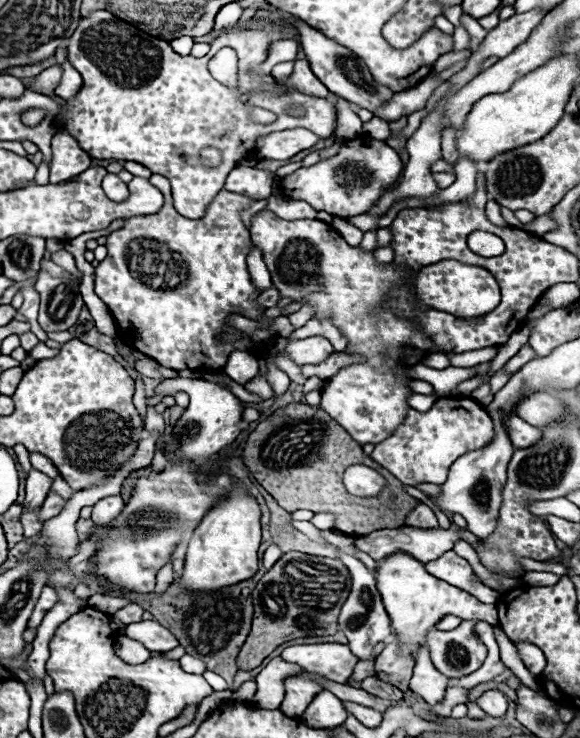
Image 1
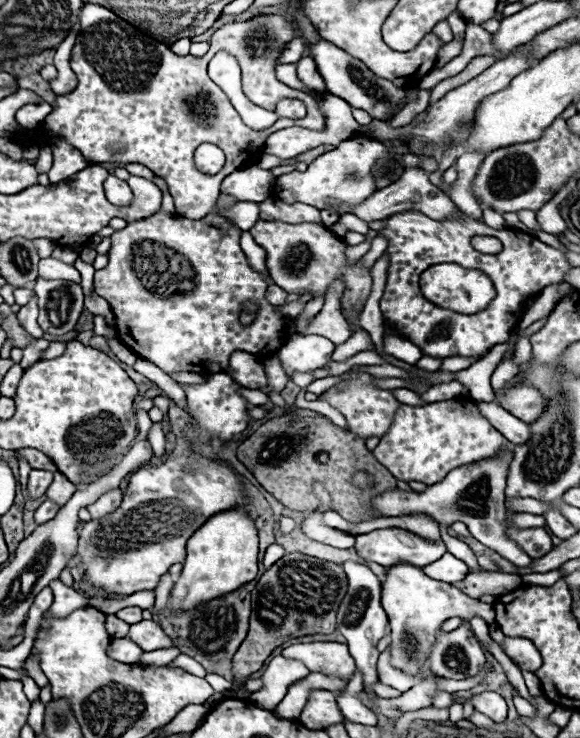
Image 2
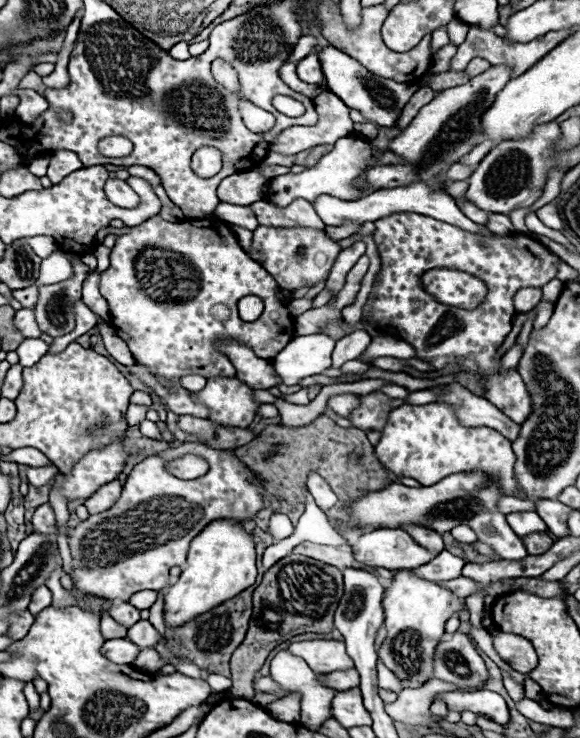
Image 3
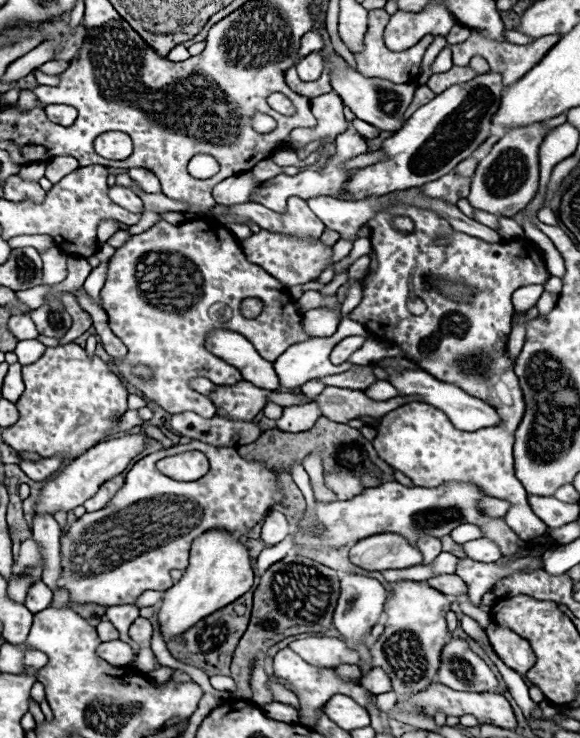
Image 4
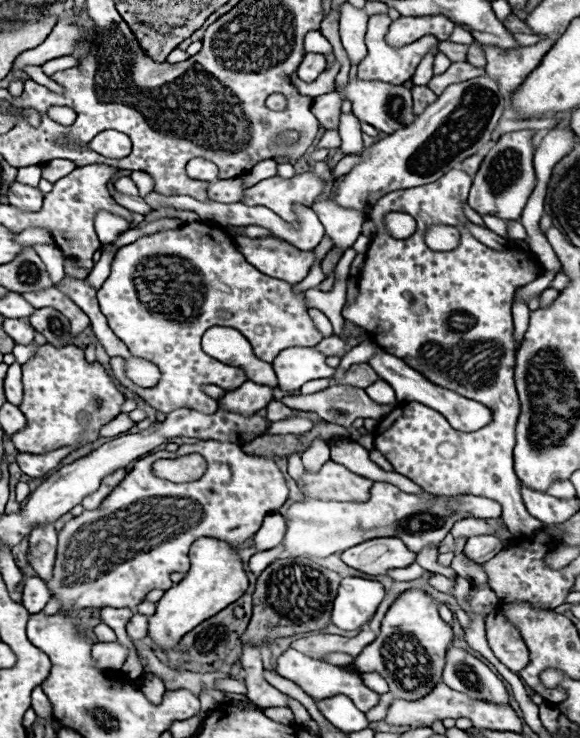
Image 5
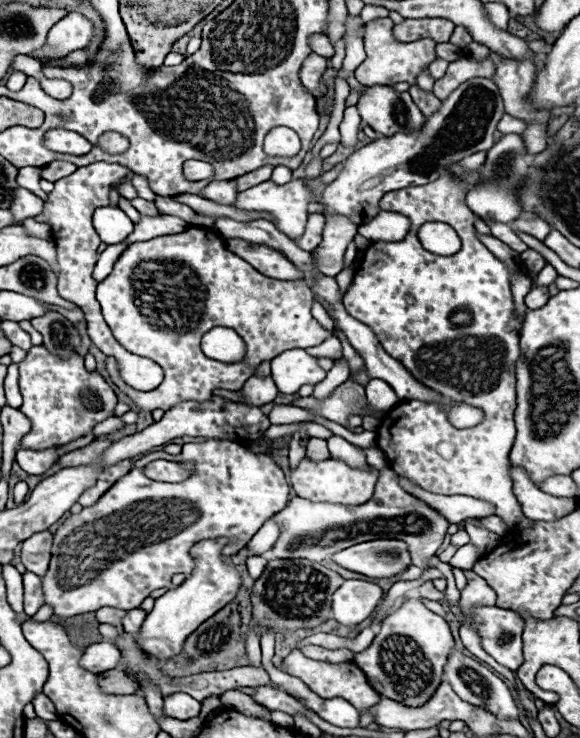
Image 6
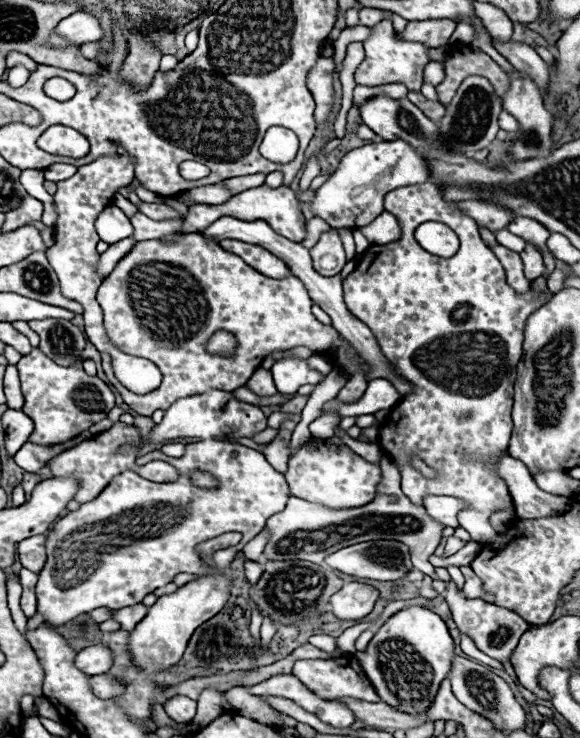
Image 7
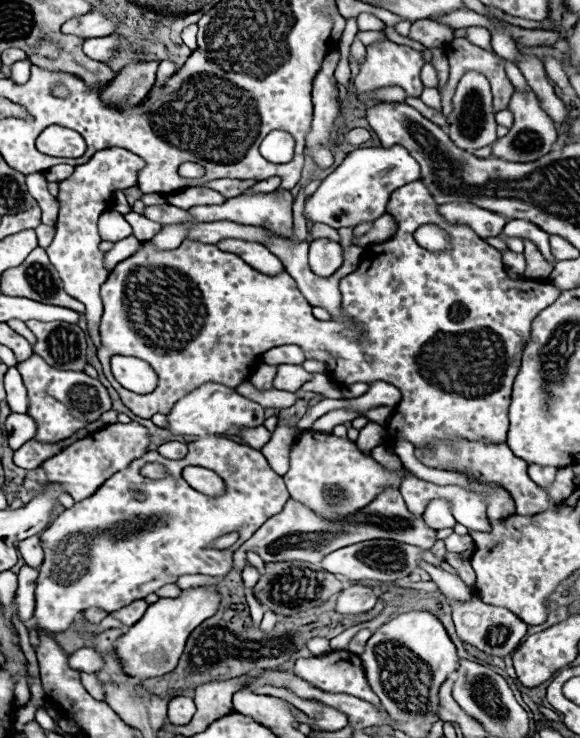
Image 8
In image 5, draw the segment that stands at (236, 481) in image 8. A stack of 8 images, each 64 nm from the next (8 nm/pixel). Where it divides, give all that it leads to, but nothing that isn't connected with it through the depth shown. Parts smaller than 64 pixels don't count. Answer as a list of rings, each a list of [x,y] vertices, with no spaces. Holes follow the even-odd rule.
[[[198,442],[198,444],[182,444],[176,452],[150,452],[140,458],[134,468],[126,474],[126,478],[108,494],[108,498],[96,510],[84,510],[80,516],[68,520],[58,532],[56,546],[56,562],[52,580],[46,582],[52,598],[60,602],[60,612],[76,612],[84,608],[130,608],[134,610],[140,602],[144,602],[150,590],[168,590],[172,586],[170,574],[184,572],[190,568],[188,548],[202,536],[226,540],[230,546],[240,548],[248,538],[252,538],[262,520],[274,512],[278,512],[288,498],[288,486],[274,464],[272,458],[250,456],[244,454],[240,446],[230,442]],[[188,454],[200,454],[208,468],[202,478],[194,482],[174,484],[168,480],[160,480],[152,474],[150,466],[160,458],[180,458]]]

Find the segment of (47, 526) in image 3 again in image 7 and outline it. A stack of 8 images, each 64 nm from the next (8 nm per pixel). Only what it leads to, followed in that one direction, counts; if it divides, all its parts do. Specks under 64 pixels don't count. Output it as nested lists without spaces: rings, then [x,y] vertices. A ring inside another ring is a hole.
[[[38,534],[32,538],[26,538],[24,542],[18,544],[18,554],[20,554],[20,562],[24,568],[28,570],[42,570],[44,562],[46,562],[46,548],[44,548],[46,536]]]

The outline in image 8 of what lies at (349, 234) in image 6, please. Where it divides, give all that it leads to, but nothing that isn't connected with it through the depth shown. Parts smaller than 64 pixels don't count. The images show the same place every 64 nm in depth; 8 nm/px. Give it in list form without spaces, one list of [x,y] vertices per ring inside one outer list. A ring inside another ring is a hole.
[[[326,238],[312,240],[310,250],[308,250],[308,264],[316,276],[320,278],[332,276],[342,266],[340,244]]]

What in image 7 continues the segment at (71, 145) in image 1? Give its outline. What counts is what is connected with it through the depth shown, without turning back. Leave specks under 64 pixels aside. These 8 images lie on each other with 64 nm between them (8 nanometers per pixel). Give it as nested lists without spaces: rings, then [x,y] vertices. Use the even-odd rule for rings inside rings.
[[[56,164],[56,166],[50,166],[48,170],[44,170],[44,178],[50,180],[50,182],[60,182],[64,178],[70,178],[72,174],[76,172],[76,166],[70,166],[70,164]]]

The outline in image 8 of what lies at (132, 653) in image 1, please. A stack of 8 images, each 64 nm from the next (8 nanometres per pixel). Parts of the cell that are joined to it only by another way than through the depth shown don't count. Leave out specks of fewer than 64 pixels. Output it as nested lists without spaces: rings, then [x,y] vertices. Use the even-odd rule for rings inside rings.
[[[80,648],[68,656],[68,664],[72,666],[72,670],[94,674],[102,668],[102,658],[92,648]]]

